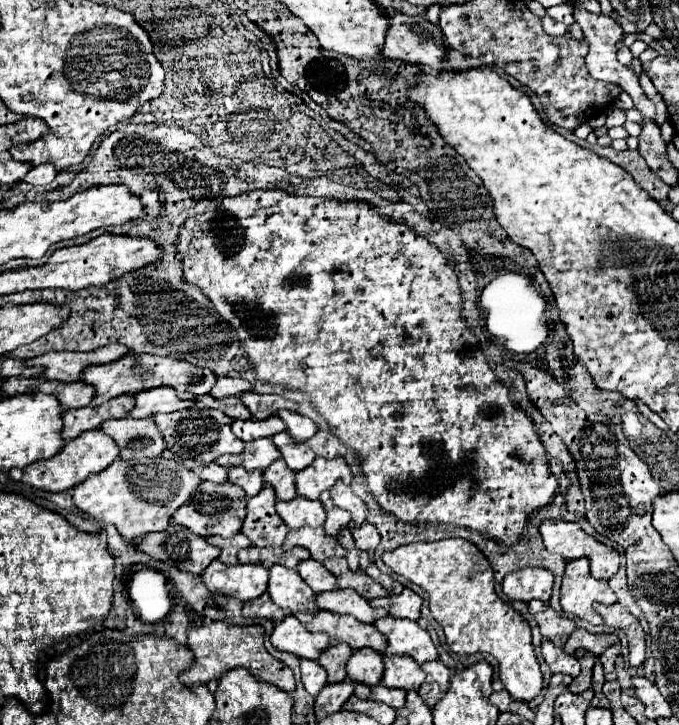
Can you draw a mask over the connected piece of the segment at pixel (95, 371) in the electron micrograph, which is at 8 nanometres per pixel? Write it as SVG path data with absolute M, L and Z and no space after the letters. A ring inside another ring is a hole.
M127 354L125 358L105 366L89 366L89 370L81 374L81 380L85 384L95 386L95 398L91 406L99 406L115 396L139 394L141 390L149 390L155 386L171 386L177 392L185 392L193 396L209 394L209 390L213 388L213 382L217 382L217 376L209 368L193 366L185 360L175 360L167 356L151 356L151 354Z

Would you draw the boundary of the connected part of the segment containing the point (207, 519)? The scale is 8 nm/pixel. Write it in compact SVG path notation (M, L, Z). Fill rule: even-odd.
M201 482L199 490L197 490L197 504L185 504L181 506L181 510L177 510L171 518L171 522L181 524L185 528L189 528L193 534L201 534L201 536L223 536L223 538L231 538L235 534L239 534L241 530L241 522L245 520L245 502L247 496L245 492L231 484L213 484L213 482Z

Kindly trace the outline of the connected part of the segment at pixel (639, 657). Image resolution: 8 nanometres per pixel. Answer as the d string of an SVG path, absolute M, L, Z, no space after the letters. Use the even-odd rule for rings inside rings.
M595 604L595 610L603 616L605 624L609 624L613 628L619 628L627 634L629 664L631 666L641 666L643 660L645 660L645 634L643 634L643 628L641 628L639 620L633 614L629 614L621 604L611 604L611 606Z

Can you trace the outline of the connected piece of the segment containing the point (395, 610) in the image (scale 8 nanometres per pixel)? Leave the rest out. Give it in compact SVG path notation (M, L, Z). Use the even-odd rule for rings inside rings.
M405 588L399 596L387 596L387 598L371 600L371 606L387 608L393 618L407 618L407 620L419 620L421 618L421 604L423 604L423 600L409 588Z

